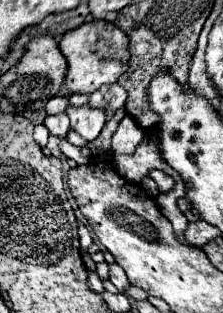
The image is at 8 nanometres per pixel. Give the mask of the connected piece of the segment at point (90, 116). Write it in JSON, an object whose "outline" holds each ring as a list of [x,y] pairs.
{"outline":[[[83,105],[79,109],[69,107],[67,115],[71,119],[71,129],[75,133],[79,133],[87,141],[97,139],[99,133],[101,133],[101,129],[103,129],[103,125],[105,125],[105,111],[91,109],[87,105]]]}

